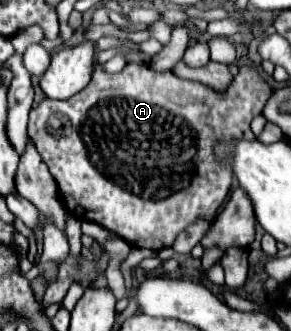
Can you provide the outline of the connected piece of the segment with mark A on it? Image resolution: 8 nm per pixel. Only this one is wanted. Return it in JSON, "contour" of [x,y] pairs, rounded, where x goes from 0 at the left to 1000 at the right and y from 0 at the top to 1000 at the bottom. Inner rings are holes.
{"contour":[[[443,187],[416,218],[402,224],[375,224],[354,211],[347,193],[326,199],[320,218],[320,242],[306,248],[306,260],[292,260],[278,278],[265,278],[258,290],[244,290],[237,302],[175,302],[155,296],[134,320],[120,320],[100,344],[100,411],[127,447],[127,459],[141,465],[148,489],[168,502],[168,520],[182,526],[182,538],[196,544],[203,562],[203,598],[216,610],[216,622],[265,653],[271,665],[313,665],[395,707],[409,707],[423,725],[436,725],[450,743],[478,743],[478,749],[512,749],[526,761],[546,761],[560,749],[581,749],[595,737],[595,725],[608,719],[615,701],[629,701],[670,659],[698,653],[711,665],[739,659],[746,628],[766,616],[787,568],[794,568],[794,544],[801,544],[801,514],[794,514],[794,471],[773,483],[746,483],[739,471],[739,435],[746,429],[787,429],[787,423],[842,423],[842,417],[876,417],[876,405],[863,399],[863,363],[876,350],[890,350],[904,338],[904,320],[918,314],[924,290],[931,290],[931,260],[904,242],[904,230],[890,218],[876,218],[869,199],[835,199],[814,224],[814,236],[801,236],[794,260],[787,260],[787,290],[746,284],[732,266],[698,260],[691,248],[656,248],[656,242],[629,242],[615,230],[601,230],[588,211],[567,218],[540,218],[526,205],[512,205],[505,193],[464,193]]]}

